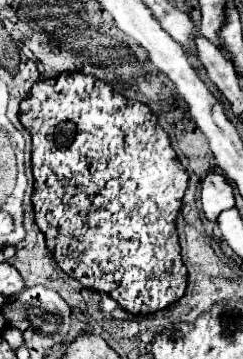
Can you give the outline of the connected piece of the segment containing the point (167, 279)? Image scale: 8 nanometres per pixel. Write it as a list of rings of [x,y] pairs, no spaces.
[[[65,72],[65,74],[59,74],[57,78],[37,82],[31,88],[29,96],[21,102],[19,120],[29,130],[31,138],[33,138],[31,158],[33,158],[35,190],[33,190],[33,196],[31,196],[31,203],[35,214],[35,224],[39,226],[39,230],[43,234],[51,232],[51,238],[47,238],[49,240],[47,248],[55,256],[55,260],[61,266],[61,270],[65,274],[69,274],[71,278],[79,280],[85,288],[89,288],[93,292],[105,292],[105,294],[109,294],[113,300],[119,302],[119,306],[123,310],[127,310],[131,314],[153,314],[153,312],[165,310],[167,306],[175,304],[185,294],[185,288],[187,288],[187,268],[185,268],[185,264],[181,260],[181,254],[179,254],[177,224],[175,222],[177,222],[177,214],[181,210],[181,198],[183,198],[183,194],[187,190],[189,176],[187,176],[183,164],[177,160],[177,156],[175,156],[175,152],[173,152],[173,148],[169,144],[167,134],[157,124],[157,118],[151,114],[151,110],[145,104],[141,104],[141,102],[133,102],[133,100],[127,100],[127,98],[115,94],[113,88],[109,84],[105,84],[103,80],[97,80],[93,76],[67,74]]]

